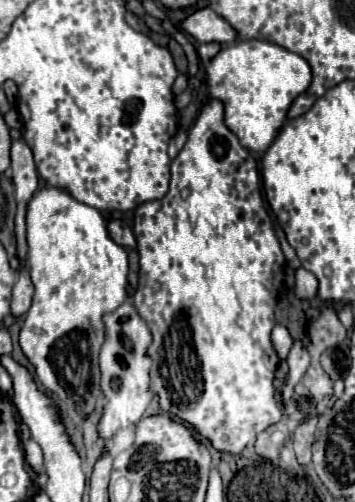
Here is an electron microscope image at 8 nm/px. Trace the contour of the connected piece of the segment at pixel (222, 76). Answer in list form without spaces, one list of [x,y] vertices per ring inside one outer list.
[[[242,40],[226,46],[212,58],[206,72],[212,98],[224,102],[226,126],[240,138],[244,148],[254,152],[268,150],[286,122],[292,102],[312,82],[312,68],[300,54],[266,40]]]

